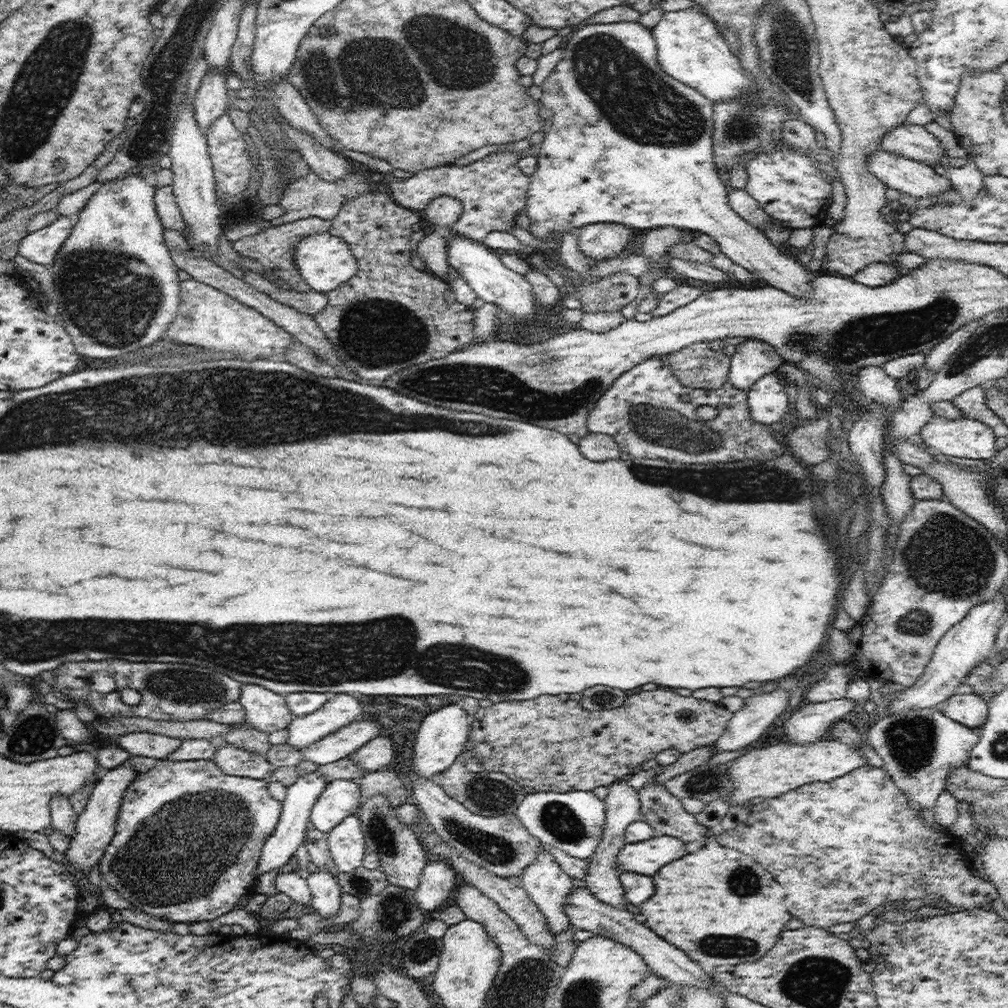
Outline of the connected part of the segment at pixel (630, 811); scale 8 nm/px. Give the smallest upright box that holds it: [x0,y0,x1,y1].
[584,781,641,909]

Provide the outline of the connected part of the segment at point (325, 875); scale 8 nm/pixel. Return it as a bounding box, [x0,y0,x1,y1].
[306,867,344,918]

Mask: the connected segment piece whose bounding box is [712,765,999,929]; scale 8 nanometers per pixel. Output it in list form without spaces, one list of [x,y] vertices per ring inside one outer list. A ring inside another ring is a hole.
[[[865,765],[830,782],[816,781],[810,784],[803,784],[801,787],[786,792],[786,794],[772,798],[768,808],[763,811],[751,811],[746,822],[738,824],[735,828],[727,831],[719,829],[712,831],[712,833],[718,844],[722,844],[726,848],[742,851],[744,854],[752,856],[756,862],[760,862],[774,876],[774,880],[777,880],[786,889],[785,905],[788,912],[793,917],[801,920],[805,925],[829,929],[830,926],[840,924],[840,922],[858,921],[862,916],[872,912],[874,908],[896,900],[905,902],[905,900],[914,900],[916,898],[916,900],[923,900],[925,904],[928,904],[943,898],[951,906],[958,906],[962,910],[972,910],[991,904],[994,899],[999,897],[996,887],[988,879],[984,880],[972,872],[971,860],[962,849],[962,839],[955,837],[944,827],[928,827],[924,823],[922,816],[919,816],[916,810],[908,806],[907,796],[904,794],[904,791],[900,787],[896,787],[896,784],[894,784],[894,781],[892,781],[884,767]]]

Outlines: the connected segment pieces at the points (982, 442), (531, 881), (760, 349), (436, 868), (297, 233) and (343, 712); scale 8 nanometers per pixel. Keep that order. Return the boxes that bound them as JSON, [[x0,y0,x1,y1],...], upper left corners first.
[[916,414,998,462],[519,844,574,934],[729,339,784,392],[414,857,458,915],[232,216,332,292],[287,693,363,750]]

